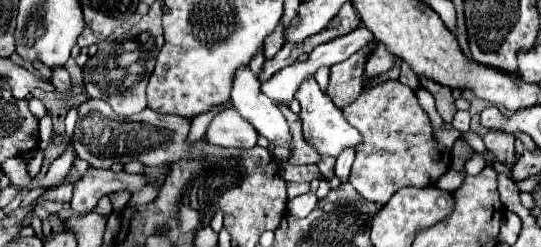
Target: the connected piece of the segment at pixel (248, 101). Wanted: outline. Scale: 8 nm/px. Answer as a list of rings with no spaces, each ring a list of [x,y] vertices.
[[[250,68],[236,72],[232,86],[232,104],[252,126],[274,146],[284,146],[292,152],[292,132],[278,104],[260,92],[258,78]]]

